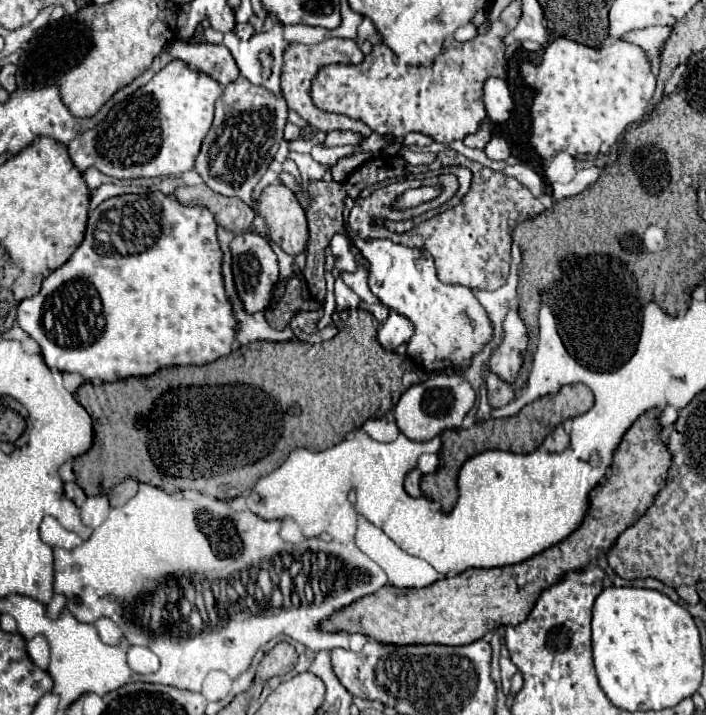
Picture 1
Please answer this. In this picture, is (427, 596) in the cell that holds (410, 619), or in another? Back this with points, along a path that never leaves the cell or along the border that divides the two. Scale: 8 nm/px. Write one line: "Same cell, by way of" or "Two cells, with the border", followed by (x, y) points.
Same cell, by way of (419, 610)

